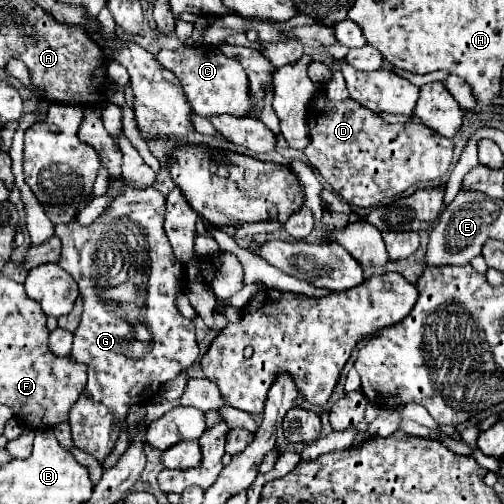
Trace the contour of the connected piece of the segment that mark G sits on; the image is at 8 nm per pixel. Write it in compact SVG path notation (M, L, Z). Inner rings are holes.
M98 106L84 108L78 138L98 152L100 162L108 170L108 178L120 180L124 188L124 192L112 200L112 204L96 218L90 228L76 228L76 222L56 226L56 236L62 240L58 266L74 276L80 286L80 296L84 300L84 312L80 326L74 332L70 358L88 366L88 382L78 402L70 408L68 424L74 446L92 454L102 464L104 458L112 452L114 442L120 434L120 424L124 422L130 406L136 404L136 398L146 398L146 394L150 394L152 390L156 396L162 384L176 378L182 370L190 368L198 358L198 344L194 336L194 322L184 318L176 308L176 294L184 288L184 270L164 234L166 198L156 188L132 188L124 180L120 172L122 152L114 138L106 132L102 124L102 110Z

